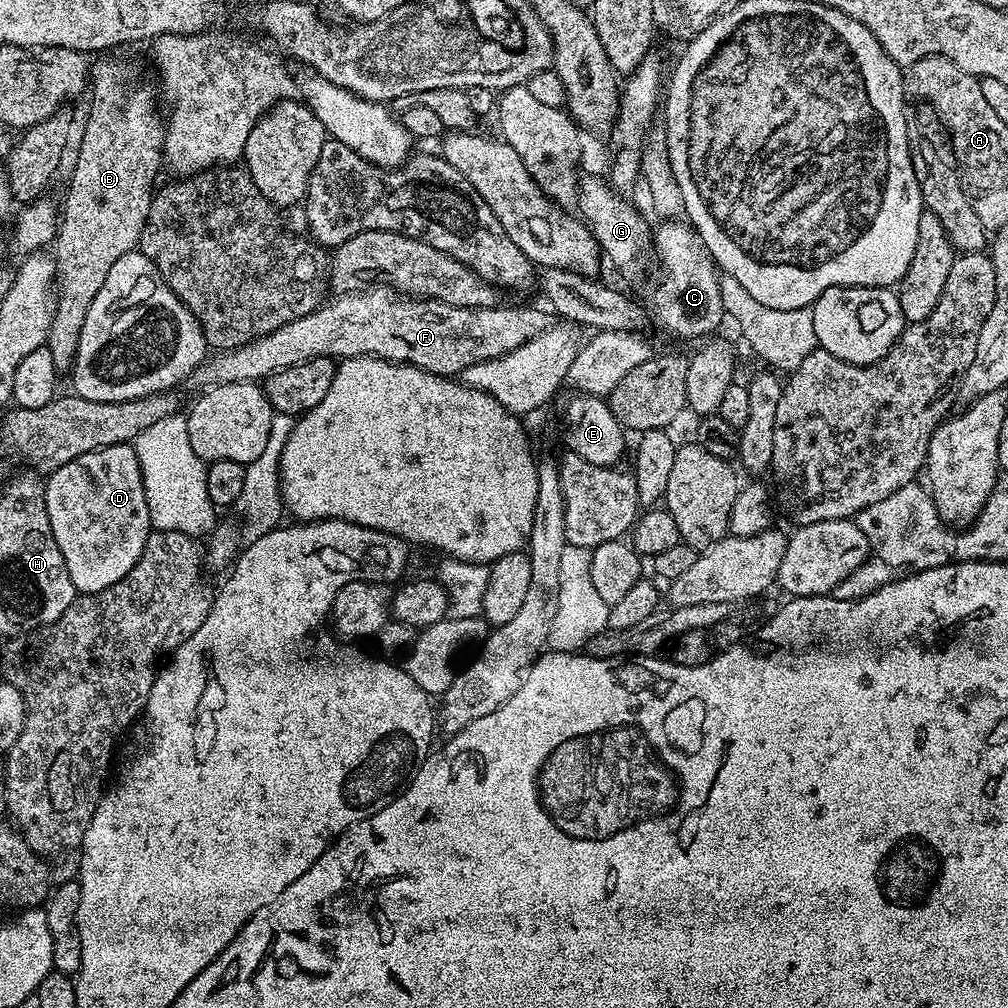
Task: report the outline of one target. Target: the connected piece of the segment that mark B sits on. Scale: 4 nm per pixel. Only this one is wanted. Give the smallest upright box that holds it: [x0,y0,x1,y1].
[46,60,166,374]

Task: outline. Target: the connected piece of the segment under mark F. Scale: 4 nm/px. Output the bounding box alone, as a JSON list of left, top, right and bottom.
[191,286,554,390]

